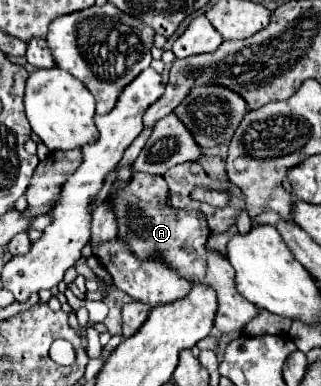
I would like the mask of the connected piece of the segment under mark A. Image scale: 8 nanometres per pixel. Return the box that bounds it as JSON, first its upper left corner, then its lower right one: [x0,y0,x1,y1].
[110,172,258,336]

